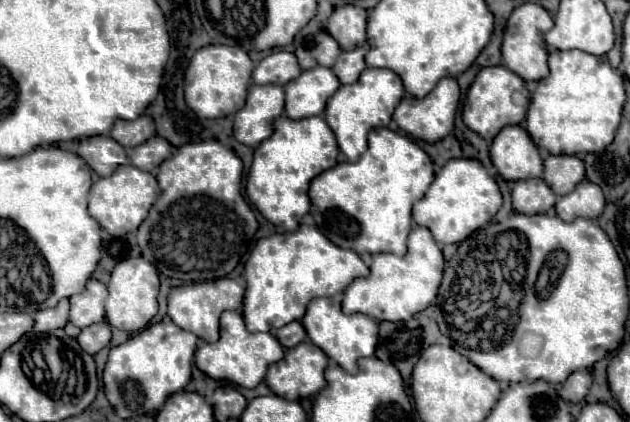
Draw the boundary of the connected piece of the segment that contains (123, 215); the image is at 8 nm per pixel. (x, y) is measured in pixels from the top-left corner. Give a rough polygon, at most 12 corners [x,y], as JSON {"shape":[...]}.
{"shape":[[132,164],[92,184],[88,212],[114,238],[136,232],[158,182]]}

